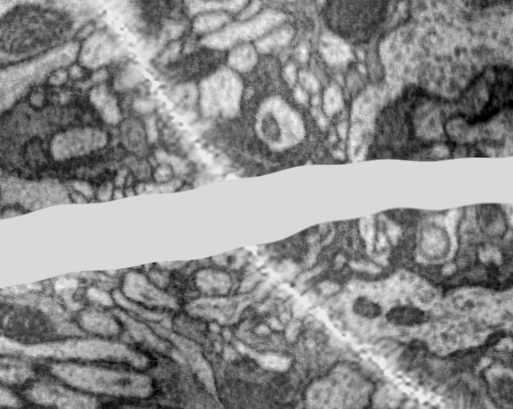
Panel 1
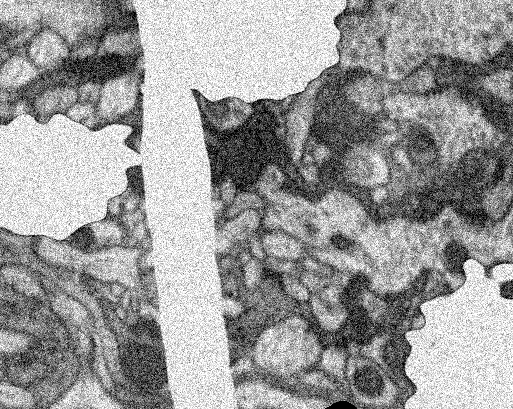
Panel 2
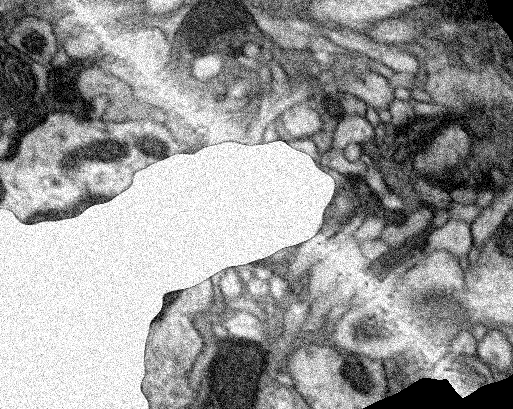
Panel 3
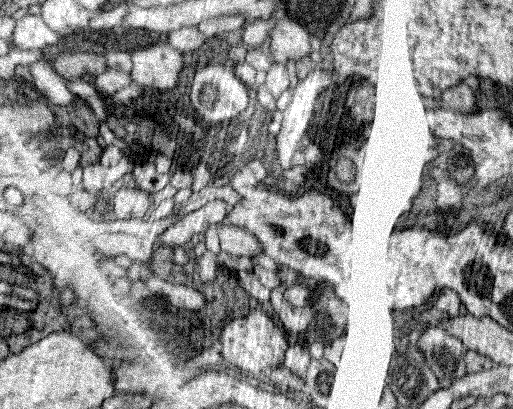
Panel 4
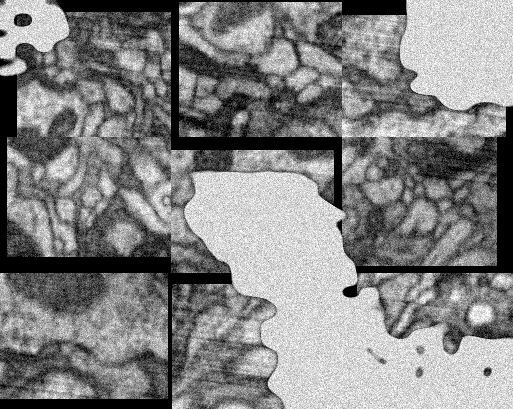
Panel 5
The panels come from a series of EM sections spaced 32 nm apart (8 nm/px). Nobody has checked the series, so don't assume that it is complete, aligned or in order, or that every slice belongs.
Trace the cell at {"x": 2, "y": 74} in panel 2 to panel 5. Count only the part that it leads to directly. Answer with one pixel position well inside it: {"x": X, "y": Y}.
{"x": 280, "y": 58}

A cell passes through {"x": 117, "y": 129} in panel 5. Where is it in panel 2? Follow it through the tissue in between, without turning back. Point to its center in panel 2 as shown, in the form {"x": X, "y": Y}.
{"x": 280, "y": 245}

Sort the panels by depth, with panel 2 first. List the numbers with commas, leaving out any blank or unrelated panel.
2, 4, 1, 3, 5

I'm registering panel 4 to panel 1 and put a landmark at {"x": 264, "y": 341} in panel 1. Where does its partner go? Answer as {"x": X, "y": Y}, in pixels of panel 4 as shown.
{"x": 177, "y": 275}

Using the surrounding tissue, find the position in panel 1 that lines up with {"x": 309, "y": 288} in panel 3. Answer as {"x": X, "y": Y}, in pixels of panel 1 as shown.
{"x": 260, "y": 53}

